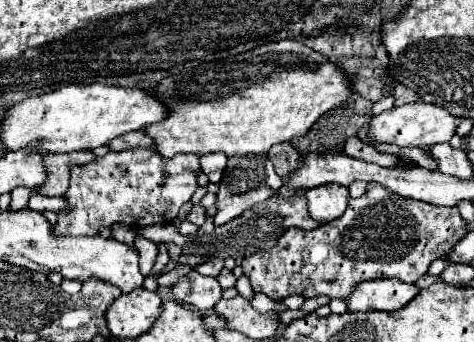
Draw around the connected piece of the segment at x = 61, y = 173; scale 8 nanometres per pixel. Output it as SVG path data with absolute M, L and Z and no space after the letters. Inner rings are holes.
M89 150L83 152L65 152L65 154L45 154L43 164L47 166L45 184L37 186L37 192L43 196L63 196L69 186L71 166L87 164L95 160L95 154Z

